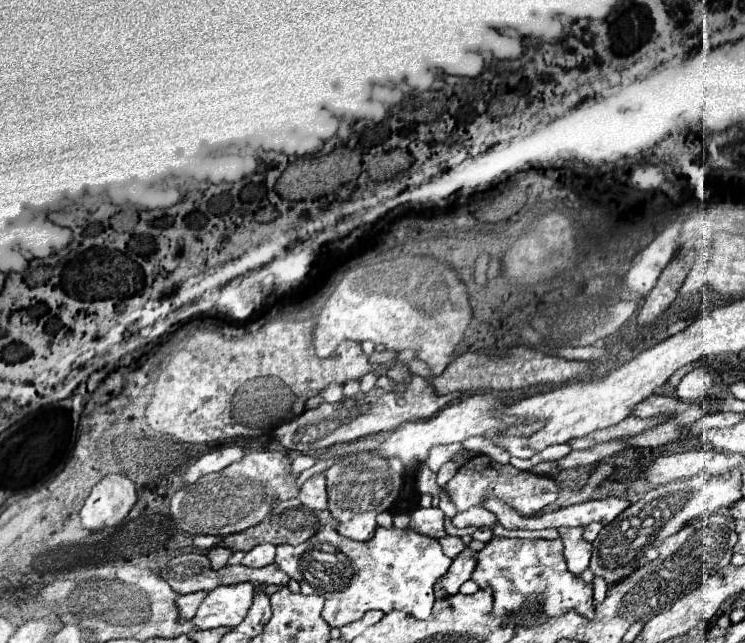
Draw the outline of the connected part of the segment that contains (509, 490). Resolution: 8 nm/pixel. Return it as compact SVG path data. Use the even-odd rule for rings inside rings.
M476 455L470 461L466 461L458 473L448 481L446 491L450 495L450 499L454 501L458 511L466 511L468 507L480 505L480 501L486 495L494 495L506 503L510 503L520 515L536 515L538 511L542 511L546 505L554 503L562 491L562 487L558 487L558 481L554 477L546 477L546 475L534 475L530 471L520 471L516 467L508 465L500 465L496 461L492 461L486 455ZM502 495L512 495L510 497L502 497Z

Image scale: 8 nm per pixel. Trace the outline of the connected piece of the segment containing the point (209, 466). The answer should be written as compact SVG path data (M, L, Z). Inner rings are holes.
M226 445L226 447L218 447L214 451L208 451L206 455L202 455L196 463L192 463L188 467L188 471L182 475L182 481L188 485L192 481L196 481L202 475L208 473L216 473L222 471L224 467L228 467L234 461L240 461L240 457L244 455L244 449L238 445Z

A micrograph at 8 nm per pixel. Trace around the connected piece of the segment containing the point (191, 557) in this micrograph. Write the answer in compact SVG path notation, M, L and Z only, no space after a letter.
M184 553L184 555L178 555L174 559L168 561L168 571L166 571L166 565L160 569L160 577L174 589L174 593L178 595L186 595L186 593L194 593L194 591L212 591L214 587L220 587L220 585L236 585L236 583L244 583L244 581L250 581L254 585L260 585L260 583L274 583L274 585L288 585L290 577L276 565L268 565L268 567L262 567L262 569L250 569L250 567L244 567L244 565L226 565L218 571L210 569L208 565L208 557L206 553Z

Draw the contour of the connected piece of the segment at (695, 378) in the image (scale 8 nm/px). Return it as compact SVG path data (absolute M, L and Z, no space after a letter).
M694 367L678 383L678 387L676 387L678 399L680 401L702 401L712 387L712 385L708 385L708 377L710 375L704 367Z

